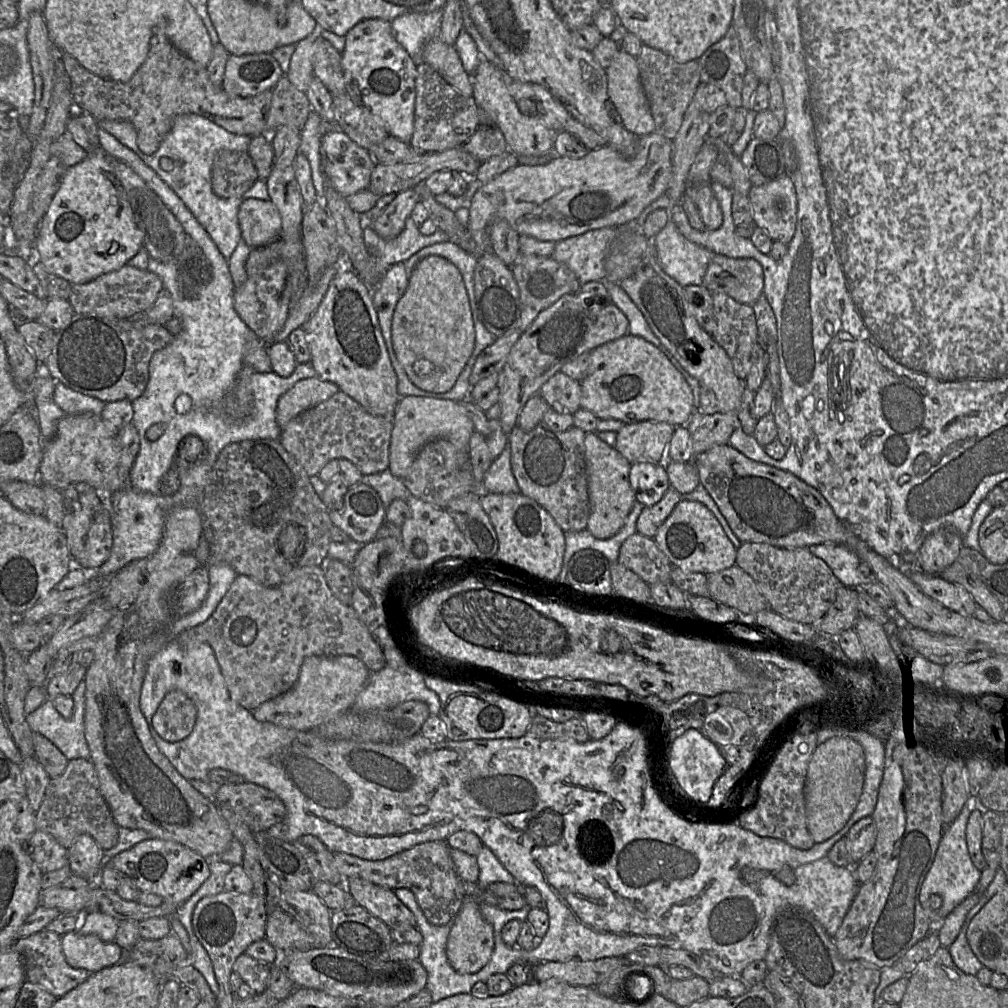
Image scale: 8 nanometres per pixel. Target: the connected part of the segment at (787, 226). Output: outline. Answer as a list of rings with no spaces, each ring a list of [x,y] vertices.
[[[784,174],[775,181],[752,186],[747,196],[755,225],[765,230],[773,241],[788,245],[795,234],[798,211],[790,176]]]

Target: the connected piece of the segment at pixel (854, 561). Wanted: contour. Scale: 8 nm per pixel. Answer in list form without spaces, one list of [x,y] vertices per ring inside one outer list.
[[[823,543],[812,545],[808,550],[822,559],[832,570],[835,577],[846,587],[864,588],[875,581],[874,575],[863,575],[858,571],[860,559],[855,552],[844,545]]]

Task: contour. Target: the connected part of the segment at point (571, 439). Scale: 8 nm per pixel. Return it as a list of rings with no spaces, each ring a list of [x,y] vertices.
[[[543,422],[530,431],[516,425],[508,435],[511,468],[520,493],[545,509],[563,532],[586,529],[590,514],[585,435],[586,432],[576,426],[554,431]]]

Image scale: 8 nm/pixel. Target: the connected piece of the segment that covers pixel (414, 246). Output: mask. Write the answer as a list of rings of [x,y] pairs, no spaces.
[[[410,217],[407,218],[403,231],[393,239],[381,238],[371,226],[364,228],[363,236],[365,246],[371,254],[379,257],[379,263],[384,269],[408,260],[425,247],[449,241],[448,235],[441,229],[431,235],[422,234]]]

